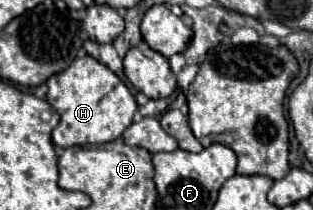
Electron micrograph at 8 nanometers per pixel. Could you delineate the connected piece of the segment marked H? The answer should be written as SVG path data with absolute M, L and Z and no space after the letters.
M91 56L75 58L67 70L47 80L47 88L47 102L61 116L59 124L53 128L51 138L53 144L61 148L117 140L133 122L137 112L137 102L131 90L105 64Z

